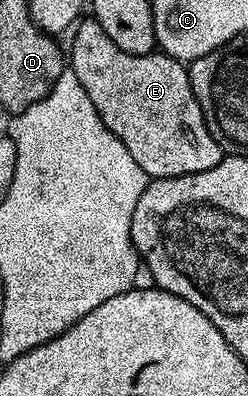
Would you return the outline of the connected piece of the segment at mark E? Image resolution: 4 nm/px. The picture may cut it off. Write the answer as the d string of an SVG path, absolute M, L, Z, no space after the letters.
M94 18L80 19L74 25L74 32L71 52L69 48L69 71L77 74L81 86L85 86L85 94L89 94L93 106L97 106L97 114L101 114L101 122L105 122L105 126L109 126L109 130L125 142L125 150L133 154L133 162L137 162L149 178L197 174L217 166L217 162L223 160L225 153L213 134L209 134L201 106L193 94L190 71L184 61L175 60L162 50L140 56L125 54L125 50L110 40L109 34L101 30Z

